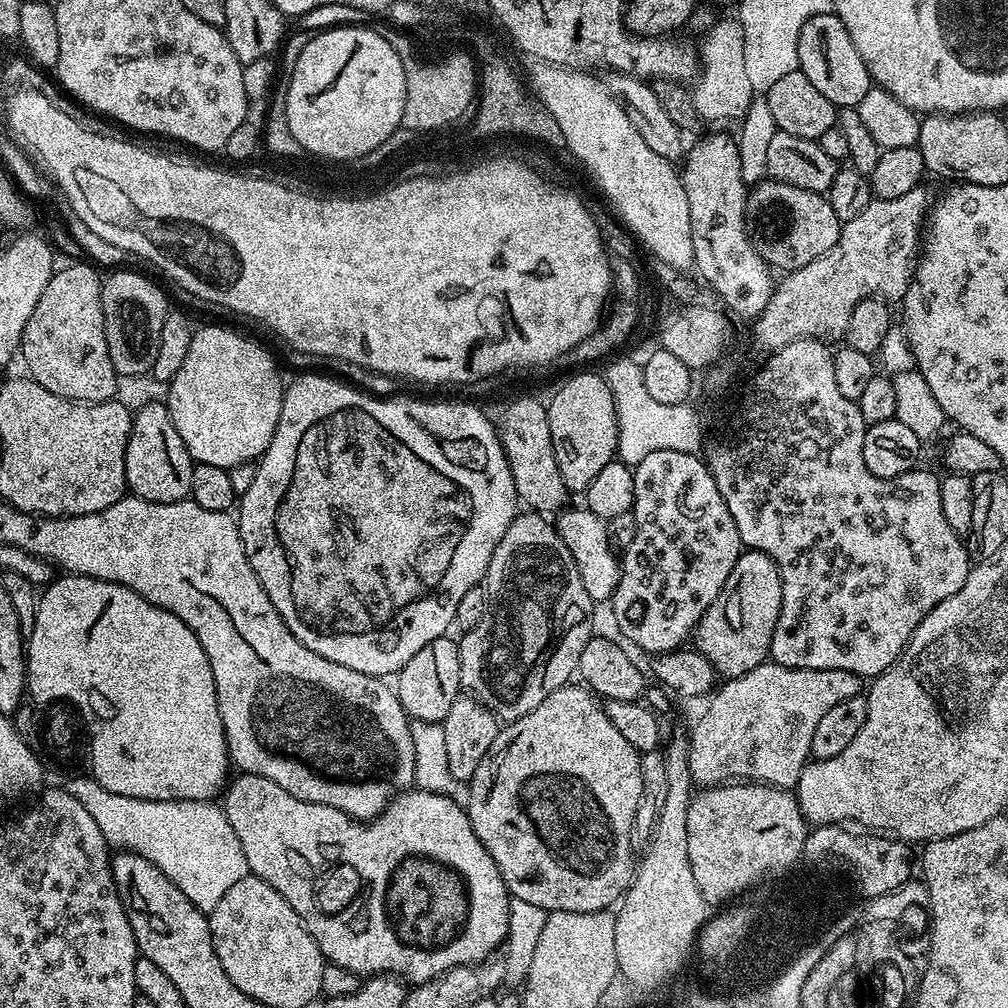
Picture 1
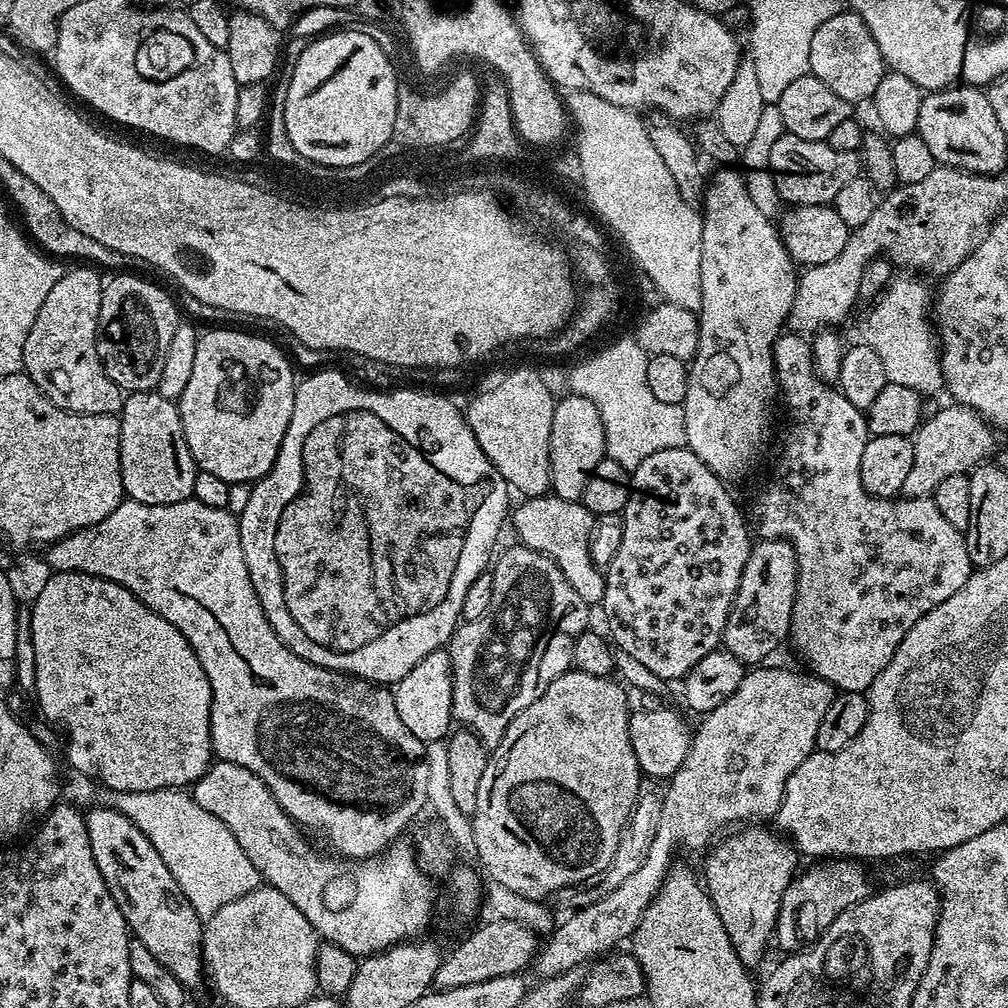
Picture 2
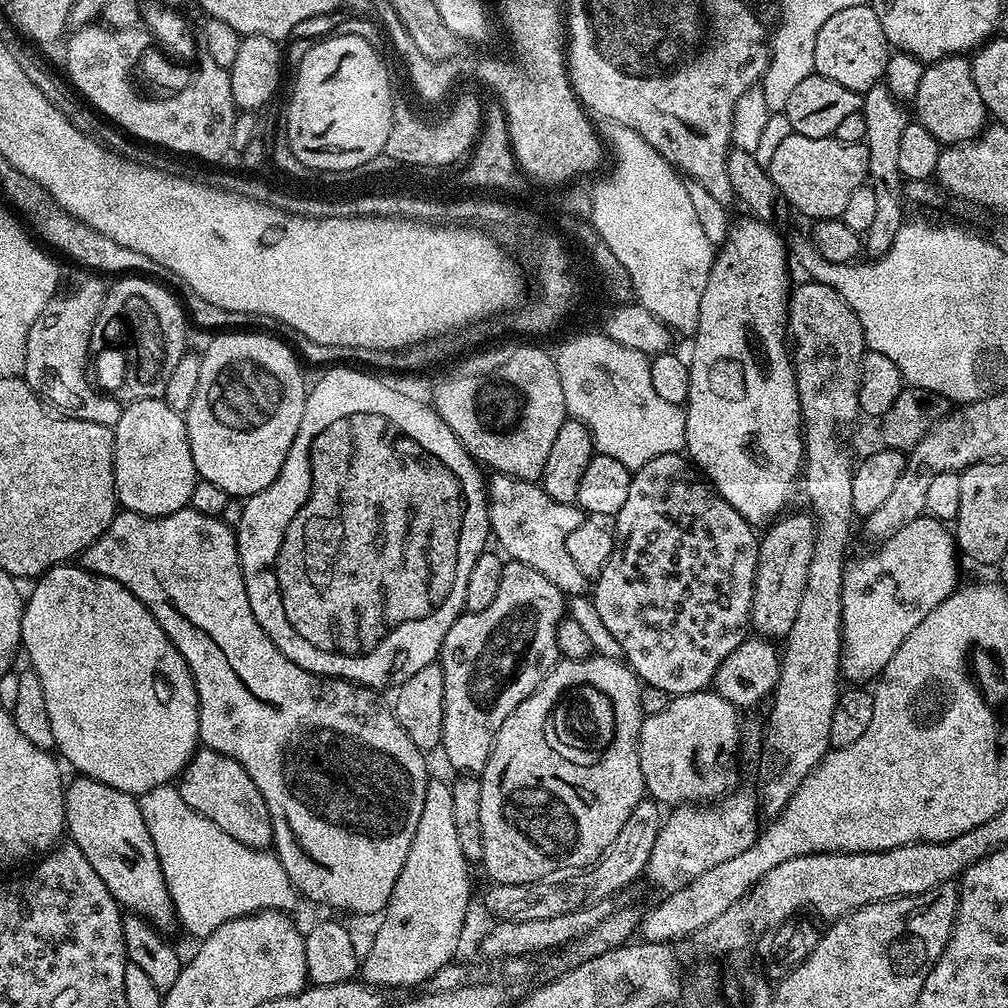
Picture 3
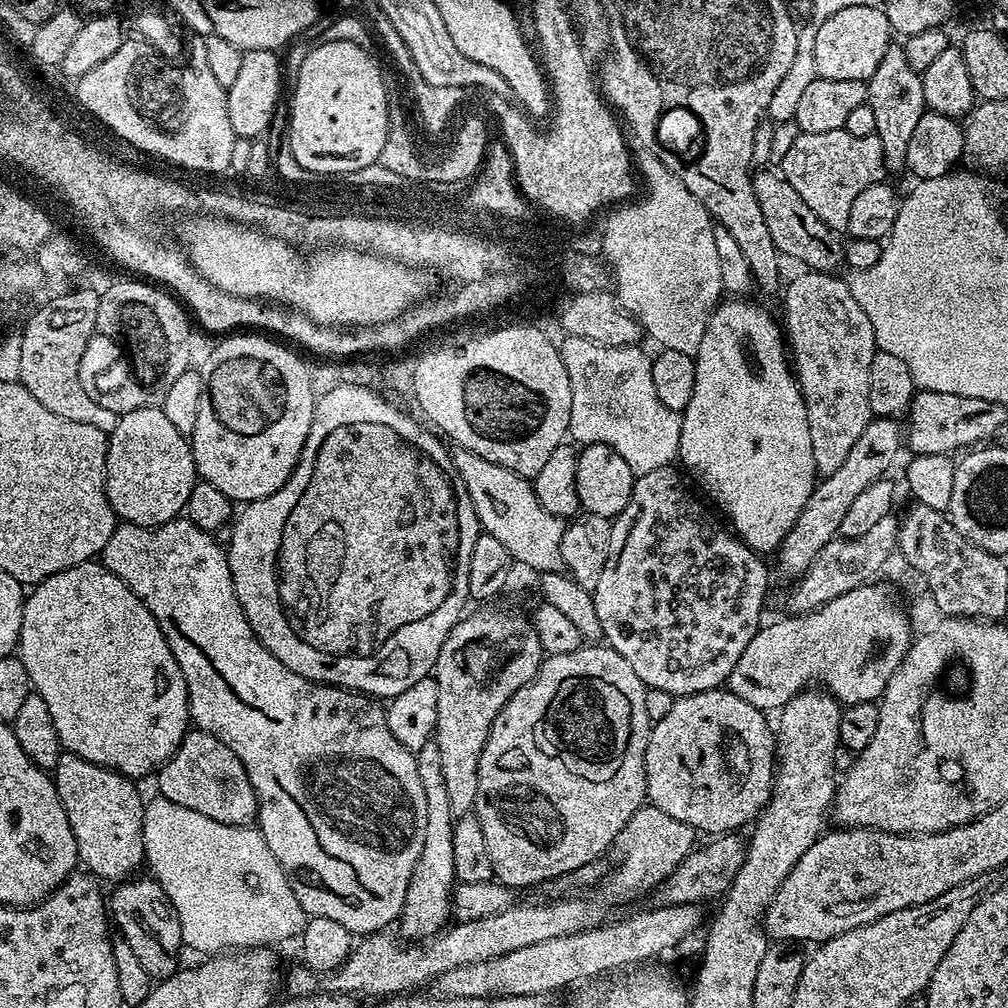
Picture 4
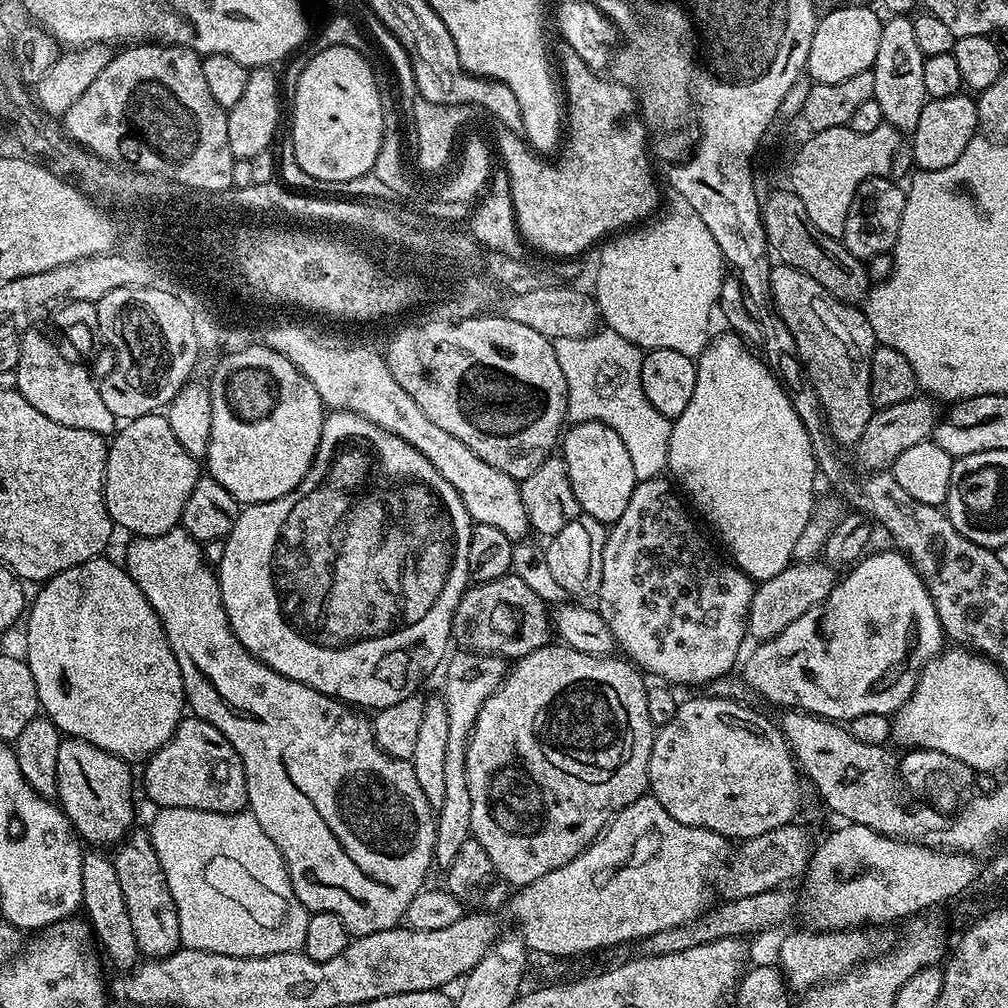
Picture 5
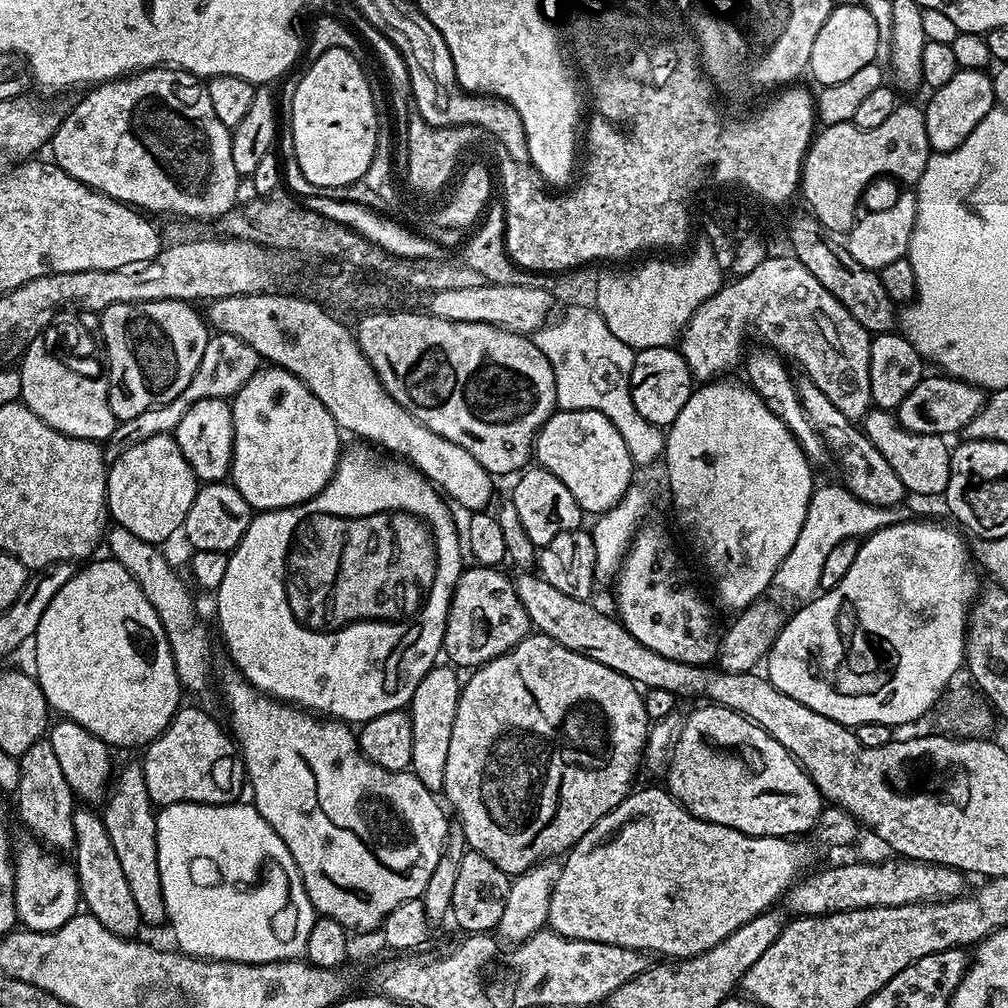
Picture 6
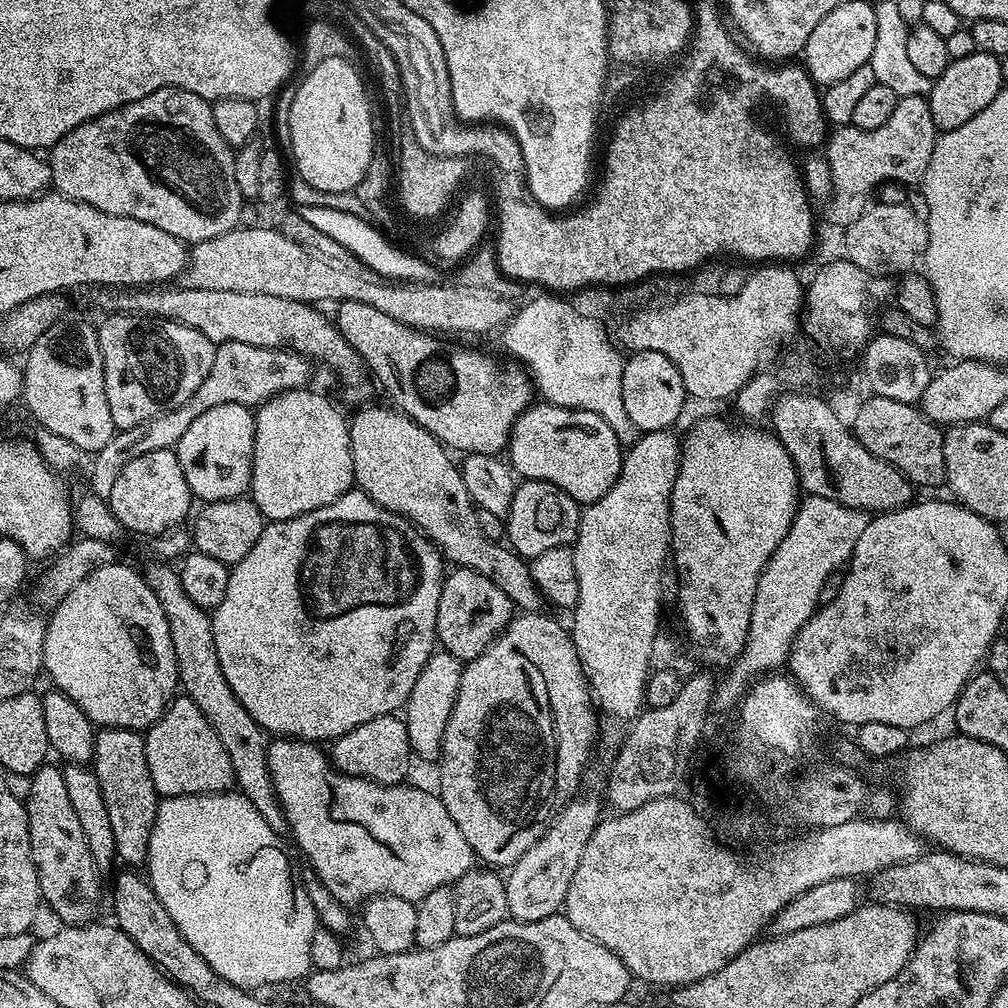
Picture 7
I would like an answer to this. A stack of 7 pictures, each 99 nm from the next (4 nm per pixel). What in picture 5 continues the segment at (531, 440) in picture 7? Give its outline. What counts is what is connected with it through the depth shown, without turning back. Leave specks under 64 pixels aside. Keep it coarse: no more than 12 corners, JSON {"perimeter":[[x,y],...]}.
{"perimeter":[[597,420],[562,436],[583,515],[614,525],[638,483],[626,442]]}

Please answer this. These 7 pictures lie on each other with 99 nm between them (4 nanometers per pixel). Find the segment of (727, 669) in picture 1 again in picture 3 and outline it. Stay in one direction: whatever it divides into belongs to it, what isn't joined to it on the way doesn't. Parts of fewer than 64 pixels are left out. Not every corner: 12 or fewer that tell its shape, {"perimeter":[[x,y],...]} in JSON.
{"perimeter":[[781,515],[759,537],[750,624],[788,635],[814,554],[815,519]]}

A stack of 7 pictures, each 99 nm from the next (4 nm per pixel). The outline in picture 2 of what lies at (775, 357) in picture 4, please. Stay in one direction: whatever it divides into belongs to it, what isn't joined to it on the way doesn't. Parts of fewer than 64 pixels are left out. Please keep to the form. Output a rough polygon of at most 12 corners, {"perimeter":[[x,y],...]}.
{"perimeter":[[732,166],[702,199],[682,407],[721,480],[759,462],[798,268]]}

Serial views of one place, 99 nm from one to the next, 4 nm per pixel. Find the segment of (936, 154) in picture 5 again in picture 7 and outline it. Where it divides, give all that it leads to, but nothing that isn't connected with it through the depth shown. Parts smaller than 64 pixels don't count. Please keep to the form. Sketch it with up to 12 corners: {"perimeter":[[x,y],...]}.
{"perimeter":[[1001,57],[951,61],[927,95],[934,126],[949,132],[994,102]]}

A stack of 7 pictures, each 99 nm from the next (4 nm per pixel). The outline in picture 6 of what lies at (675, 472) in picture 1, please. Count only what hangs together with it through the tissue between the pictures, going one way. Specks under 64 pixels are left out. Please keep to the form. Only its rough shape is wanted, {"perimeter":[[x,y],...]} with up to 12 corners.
{"perimeter":[[660,524],[636,530],[616,609],[642,646],[711,665],[721,633],[708,600],[672,571]]}

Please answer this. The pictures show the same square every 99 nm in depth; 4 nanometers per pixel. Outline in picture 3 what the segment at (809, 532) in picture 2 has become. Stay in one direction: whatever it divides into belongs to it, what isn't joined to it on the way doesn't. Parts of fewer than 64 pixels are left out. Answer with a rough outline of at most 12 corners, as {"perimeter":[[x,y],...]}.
{"perimeter":[[922,515],[844,569],[840,670],[875,681],[956,591],[949,525]]}

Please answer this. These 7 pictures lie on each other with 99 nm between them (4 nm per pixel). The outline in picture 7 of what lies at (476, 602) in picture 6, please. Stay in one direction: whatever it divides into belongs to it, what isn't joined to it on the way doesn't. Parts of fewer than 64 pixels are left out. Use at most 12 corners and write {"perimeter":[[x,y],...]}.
{"perimeter":[[453,567],[438,598],[436,639],[467,662],[507,628],[512,600]]}

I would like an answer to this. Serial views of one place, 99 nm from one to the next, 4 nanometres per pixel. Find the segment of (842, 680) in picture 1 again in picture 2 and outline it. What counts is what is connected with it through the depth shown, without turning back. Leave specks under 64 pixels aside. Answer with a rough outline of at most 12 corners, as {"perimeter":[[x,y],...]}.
{"perimeter":[[756,666],[703,713],[646,862],[569,911],[540,980],[625,943],[672,855],[775,817],[838,692]]}

